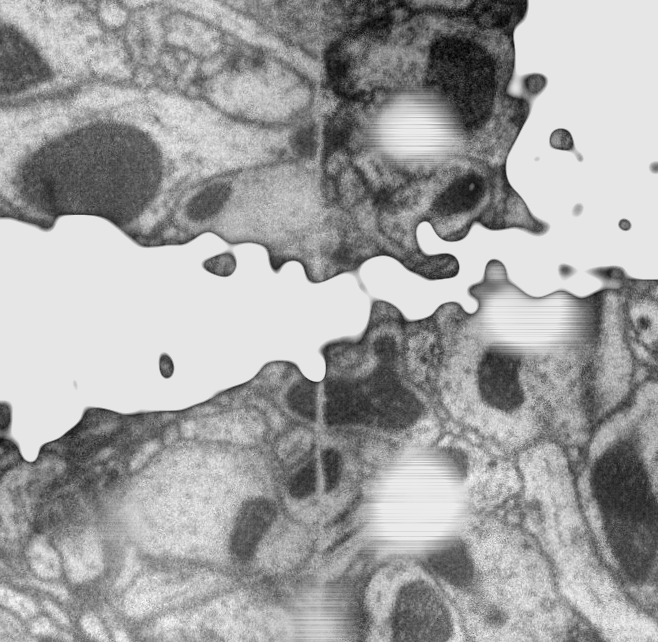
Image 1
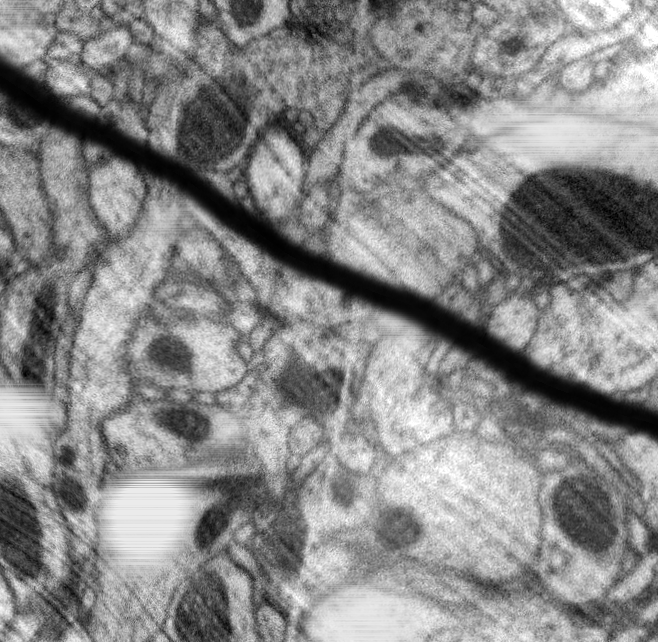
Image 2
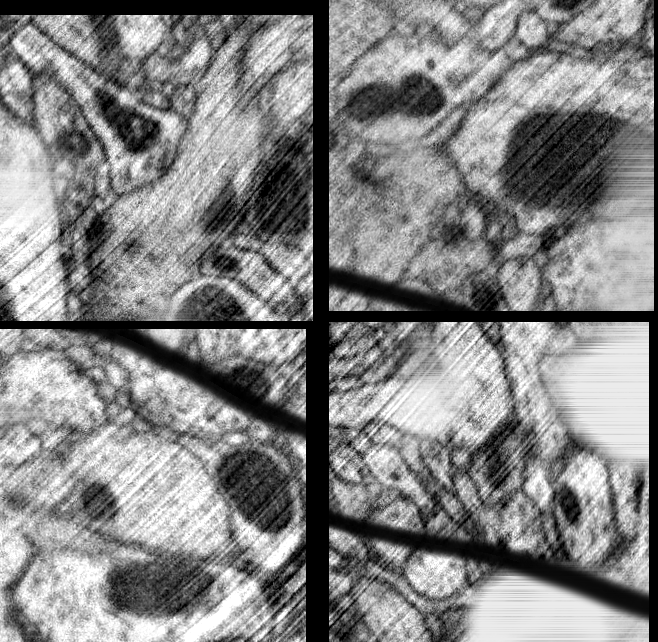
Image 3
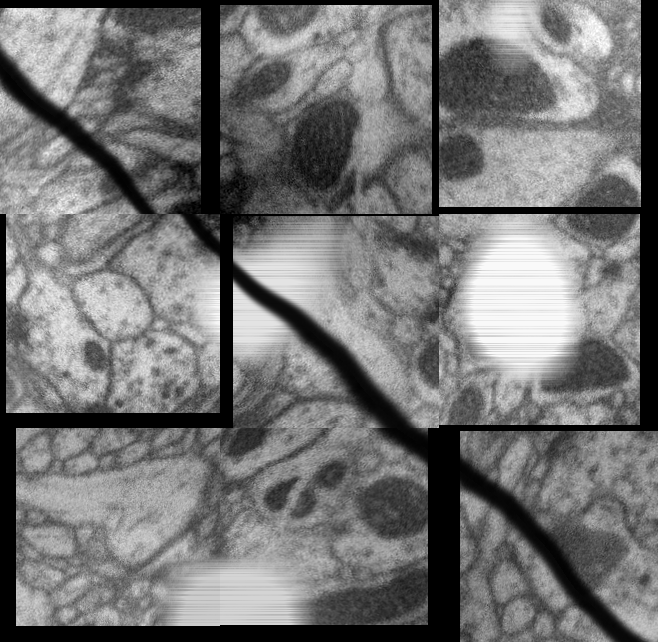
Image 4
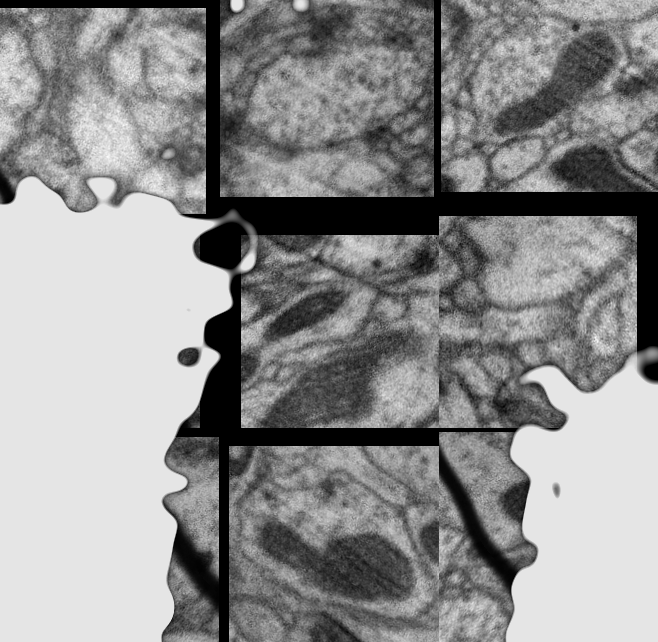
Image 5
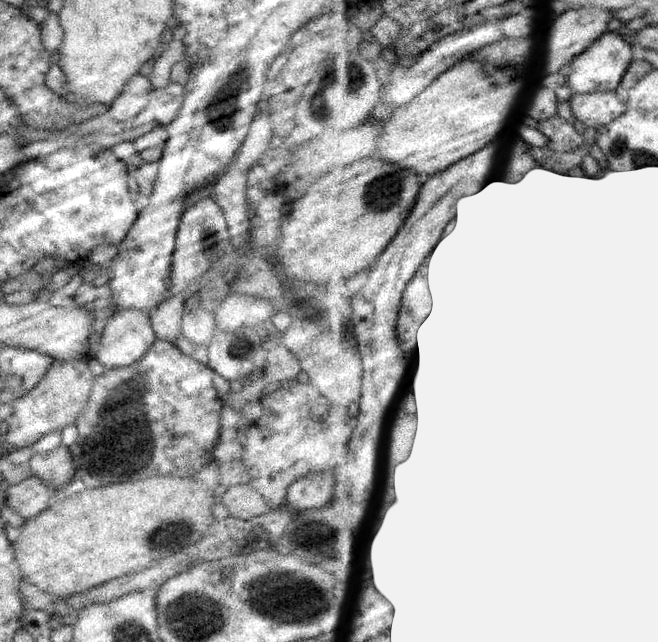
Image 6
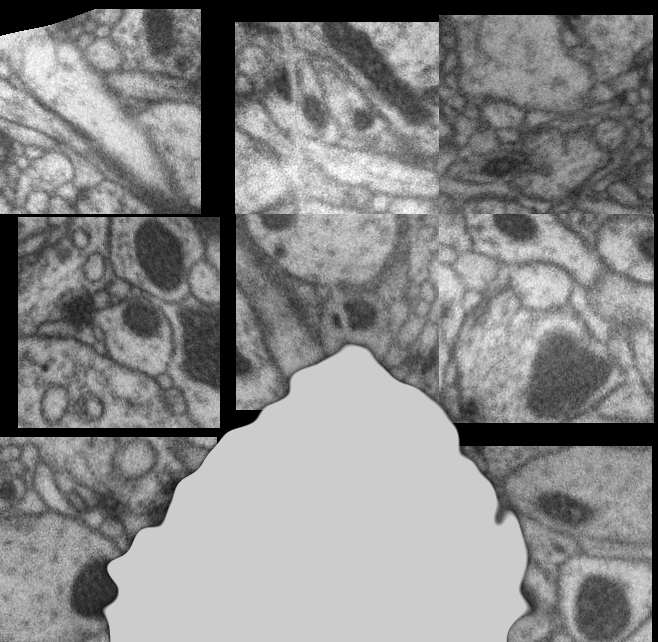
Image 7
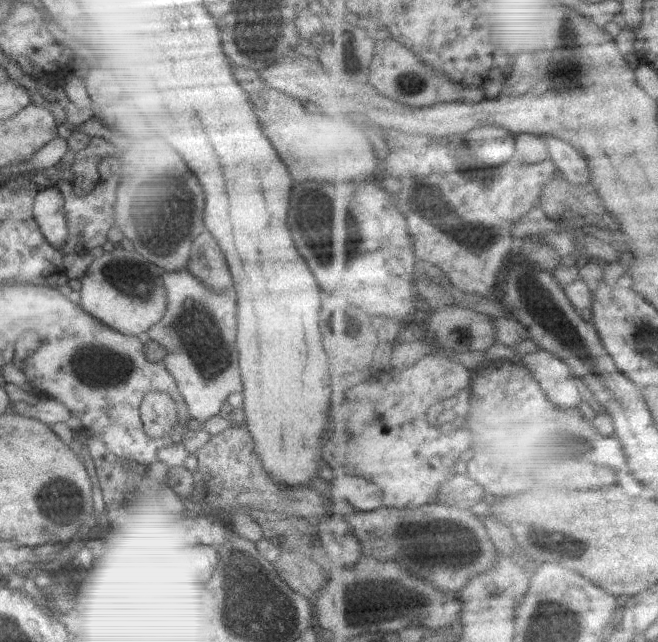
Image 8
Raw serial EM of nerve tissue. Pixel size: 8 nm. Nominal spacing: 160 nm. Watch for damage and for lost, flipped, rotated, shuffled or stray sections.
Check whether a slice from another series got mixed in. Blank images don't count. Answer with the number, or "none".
none

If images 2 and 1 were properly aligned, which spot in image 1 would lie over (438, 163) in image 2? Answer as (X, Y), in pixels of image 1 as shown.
(228, 127)

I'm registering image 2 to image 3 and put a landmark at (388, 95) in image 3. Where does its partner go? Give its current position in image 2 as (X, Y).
(402, 145)

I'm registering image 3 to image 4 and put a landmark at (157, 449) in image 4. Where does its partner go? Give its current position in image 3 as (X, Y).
(474, 476)

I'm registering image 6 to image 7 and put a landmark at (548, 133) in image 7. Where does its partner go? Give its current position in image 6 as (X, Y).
(81, 170)

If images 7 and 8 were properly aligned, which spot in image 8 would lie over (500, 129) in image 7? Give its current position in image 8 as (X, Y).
(540, 149)

